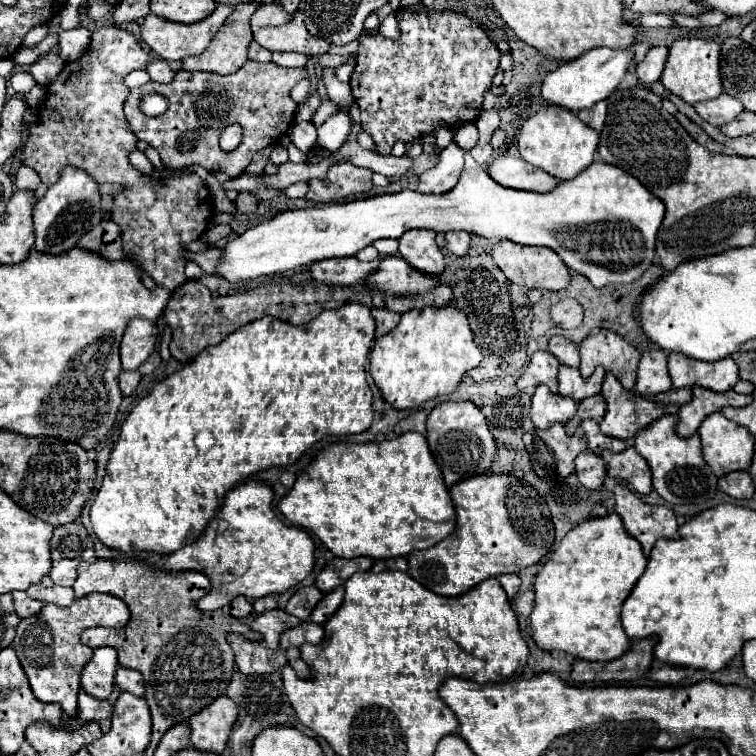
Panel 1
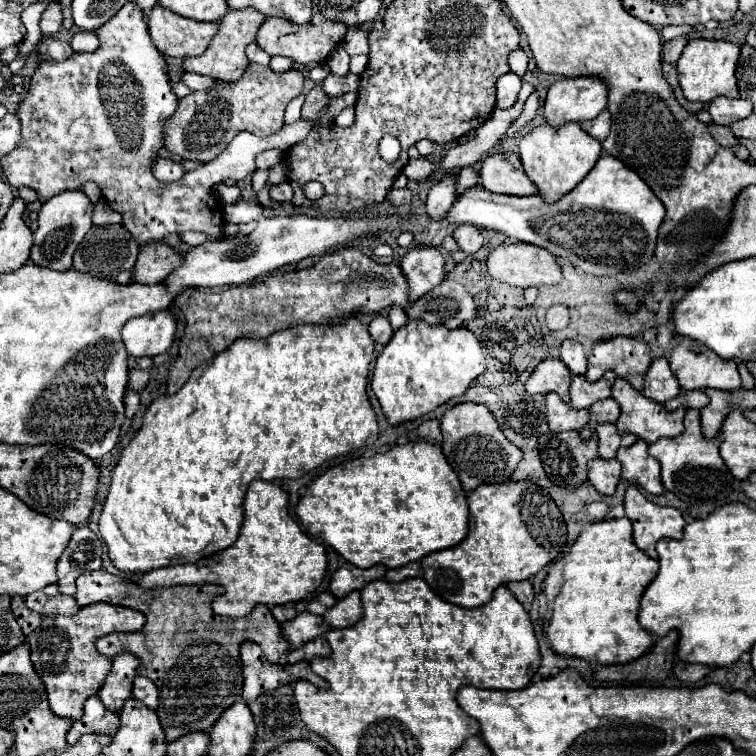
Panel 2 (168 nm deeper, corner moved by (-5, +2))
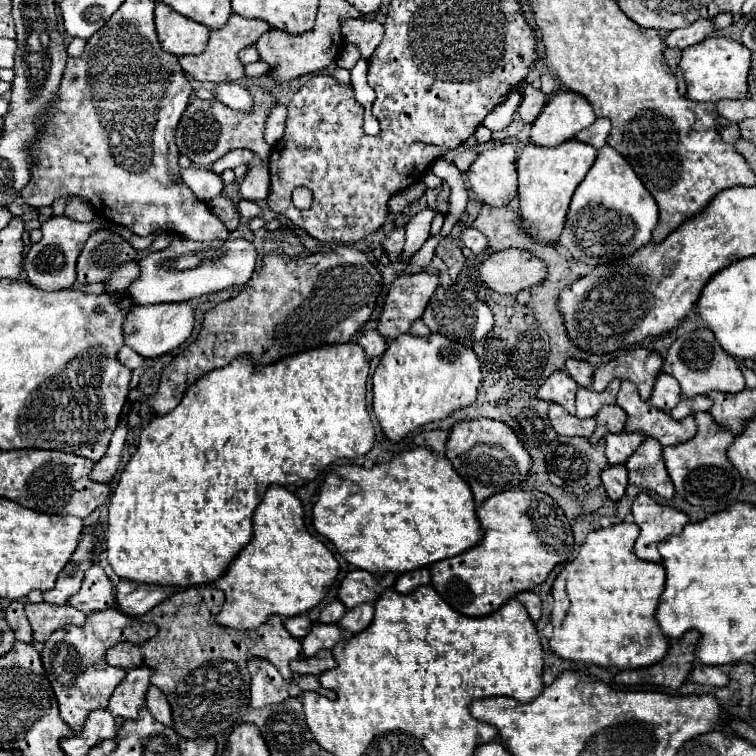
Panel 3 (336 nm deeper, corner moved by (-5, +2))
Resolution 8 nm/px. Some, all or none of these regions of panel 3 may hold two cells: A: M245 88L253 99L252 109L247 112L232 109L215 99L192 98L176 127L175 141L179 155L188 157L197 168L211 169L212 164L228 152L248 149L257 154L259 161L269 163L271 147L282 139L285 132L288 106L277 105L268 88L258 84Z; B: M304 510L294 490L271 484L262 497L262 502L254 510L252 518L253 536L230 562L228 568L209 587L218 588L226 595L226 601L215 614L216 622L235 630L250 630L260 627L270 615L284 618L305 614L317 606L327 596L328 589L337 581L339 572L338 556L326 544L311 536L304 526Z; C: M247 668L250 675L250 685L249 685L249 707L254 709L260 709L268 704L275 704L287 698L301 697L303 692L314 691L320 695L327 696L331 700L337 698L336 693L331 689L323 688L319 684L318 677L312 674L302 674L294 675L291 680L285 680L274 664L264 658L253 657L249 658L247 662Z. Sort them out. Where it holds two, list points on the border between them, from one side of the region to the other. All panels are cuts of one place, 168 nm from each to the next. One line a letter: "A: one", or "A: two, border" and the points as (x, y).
A: two, border (276, 104), (267, 115), (264, 124), (263, 137), (270, 147)
B: one
C: one

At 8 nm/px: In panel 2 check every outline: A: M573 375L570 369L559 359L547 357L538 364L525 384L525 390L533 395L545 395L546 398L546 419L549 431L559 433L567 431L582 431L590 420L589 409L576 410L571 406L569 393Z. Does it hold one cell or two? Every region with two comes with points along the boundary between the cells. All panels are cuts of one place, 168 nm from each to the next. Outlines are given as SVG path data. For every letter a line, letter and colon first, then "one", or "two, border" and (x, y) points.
A: two, border (545, 395), (555, 392), (566, 402), (570, 403)

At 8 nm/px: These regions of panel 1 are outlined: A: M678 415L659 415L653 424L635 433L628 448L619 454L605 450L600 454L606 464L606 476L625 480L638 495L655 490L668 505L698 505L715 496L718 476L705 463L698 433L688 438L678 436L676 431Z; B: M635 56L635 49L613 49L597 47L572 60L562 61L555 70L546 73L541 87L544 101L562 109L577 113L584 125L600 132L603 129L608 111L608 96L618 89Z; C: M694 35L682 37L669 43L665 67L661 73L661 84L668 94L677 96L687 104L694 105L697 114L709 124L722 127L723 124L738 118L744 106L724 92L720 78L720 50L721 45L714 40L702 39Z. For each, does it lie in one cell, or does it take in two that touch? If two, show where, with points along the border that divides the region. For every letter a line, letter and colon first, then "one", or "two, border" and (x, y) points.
A: two, border (630, 442), (648, 465), (652, 489)
B: two, border (606, 99), (595, 102), (589, 108), (580, 109), (577, 113)
C: two, border (723, 92), (710, 99), (698, 101), (694, 105)

